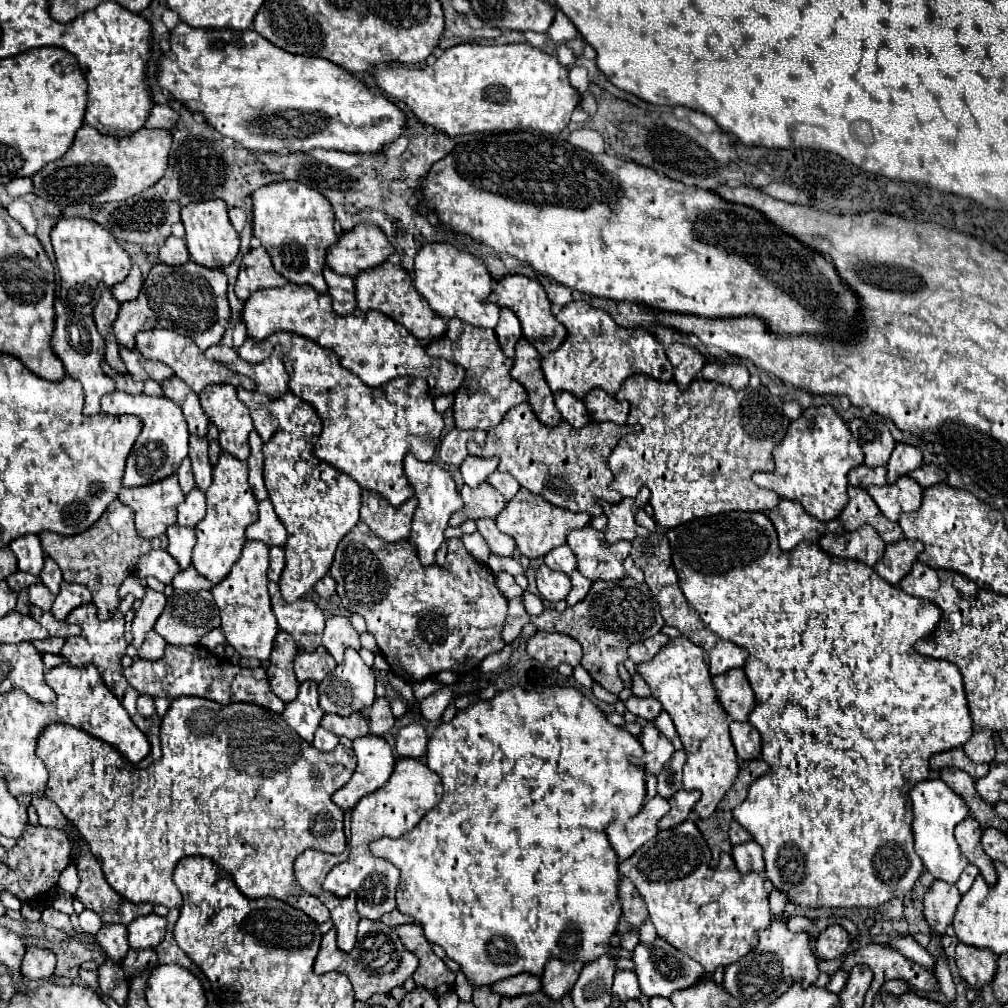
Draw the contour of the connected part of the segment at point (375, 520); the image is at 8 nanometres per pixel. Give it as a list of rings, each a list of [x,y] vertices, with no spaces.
[[[362,490],[360,520],[382,540],[396,542],[410,536],[410,522],[416,508],[416,498],[400,506],[392,506],[384,496],[374,490]]]

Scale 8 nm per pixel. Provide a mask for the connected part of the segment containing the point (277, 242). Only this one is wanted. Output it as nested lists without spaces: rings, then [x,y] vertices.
[[[280,180],[252,194],[252,214],[254,236],[270,254],[276,272],[294,284],[310,284],[316,292],[326,294],[328,286],[322,268],[326,264],[326,250],[338,240],[330,202],[318,190],[298,180]]]

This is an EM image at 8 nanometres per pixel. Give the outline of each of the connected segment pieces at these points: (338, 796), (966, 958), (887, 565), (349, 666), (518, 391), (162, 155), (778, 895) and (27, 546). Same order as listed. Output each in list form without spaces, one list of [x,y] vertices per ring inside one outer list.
[[[368,734],[368,736],[356,738],[354,754],[358,758],[354,776],[332,796],[332,800],[342,810],[354,808],[354,804],[362,796],[382,788],[388,782],[394,768],[392,748],[382,736]]]
[[[958,942],[954,952],[960,976],[976,988],[988,984],[994,978],[996,958],[998,956],[994,956],[988,948],[970,948],[968,944],[962,942]]]
[[[898,540],[894,544],[886,544],[886,552],[878,564],[874,564],[874,570],[896,586],[910,572],[918,552],[922,552],[920,540]]]
[[[346,648],[344,662],[336,666],[332,678],[344,684],[326,684],[326,680],[318,684],[320,706],[324,712],[350,716],[374,702],[374,670],[364,664],[354,648]]]
[[[452,318],[448,322],[448,332],[444,338],[430,344],[434,350],[430,356],[434,358],[446,358],[450,362],[460,364],[466,370],[466,382],[454,396],[454,420],[456,428],[470,430],[490,430],[500,424],[502,416],[512,408],[518,406],[528,398],[526,388],[510,376],[512,360],[506,358],[500,350],[500,344],[496,340],[496,334],[492,328],[478,328],[472,324],[466,324],[458,318]]]
[[[84,124],[72,148],[58,160],[34,174],[34,194],[56,204],[106,204],[120,202],[154,186],[168,170],[168,152],[172,146],[172,134],[168,130],[146,130],[116,138],[100,134],[96,128]]]
[[[773,889],[769,896],[770,912],[773,918],[777,918],[778,914],[784,912],[787,899],[784,893]]]
[[[20,536],[18,540],[14,540],[14,544],[10,544],[10,548],[16,554],[18,568],[22,572],[30,572],[34,576],[40,574],[44,566],[44,550],[38,536]]]

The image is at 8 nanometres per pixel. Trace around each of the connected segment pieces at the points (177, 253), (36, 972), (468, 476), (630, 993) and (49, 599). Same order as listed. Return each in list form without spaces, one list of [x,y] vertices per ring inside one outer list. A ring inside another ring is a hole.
[[[168,236],[166,242],[160,246],[160,260],[168,266],[178,266],[178,264],[186,264],[190,260],[188,248],[184,238],[176,238],[176,236]]]
[[[28,946],[26,956],[22,960],[22,974],[28,980],[50,978],[56,970],[56,954],[52,950],[40,946]]]
[[[466,456],[466,460],[460,464],[460,474],[462,480],[470,486],[476,488],[480,482],[484,482],[498,466],[498,458],[480,458],[480,456]]]
[[[622,970],[618,972],[618,976],[614,978],[614,986],[612,992],[622,1000],[630,1000],[630,998],[640,998],[640,988],[638,988],[638,978],[634,976],[632,970]]]
[[[34,584],[28,588],[28,596],[30,596],[30,602],[42,610],[50,610],[52,604],[54,604],[54,594],[44,586],[44,584]]]

